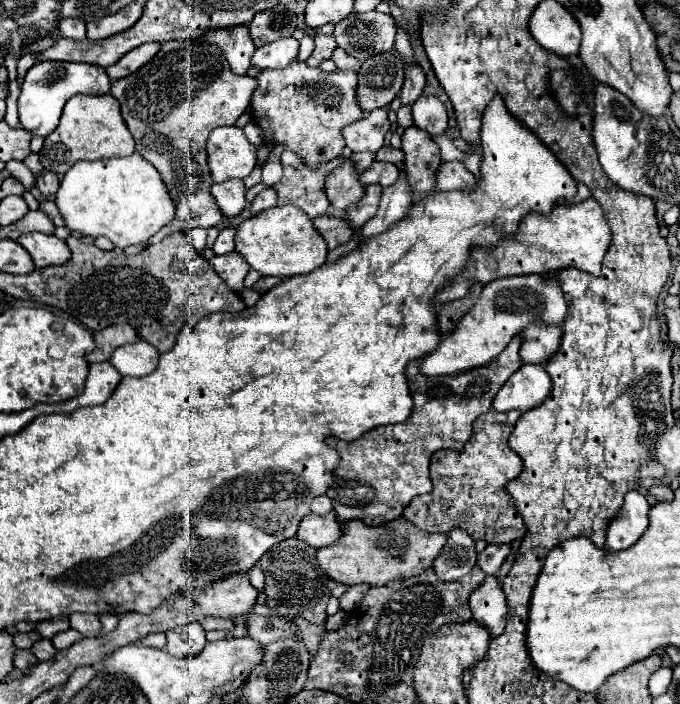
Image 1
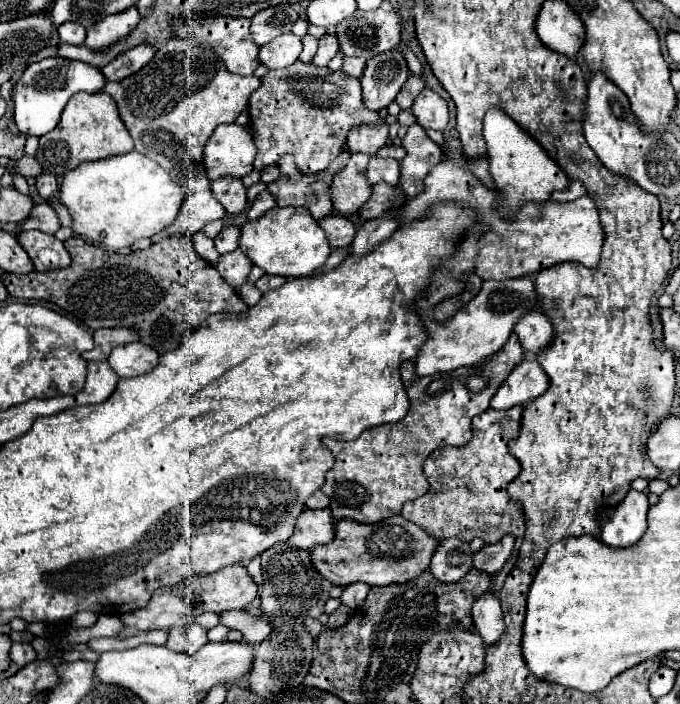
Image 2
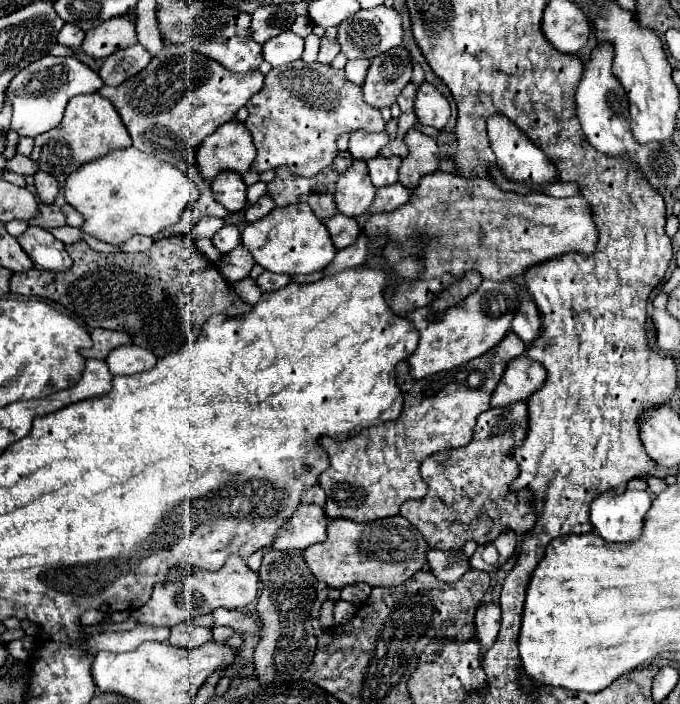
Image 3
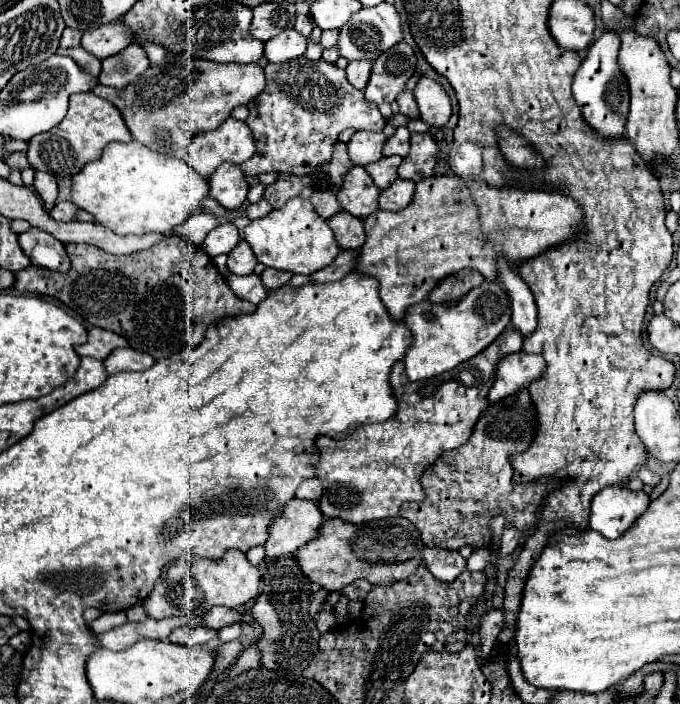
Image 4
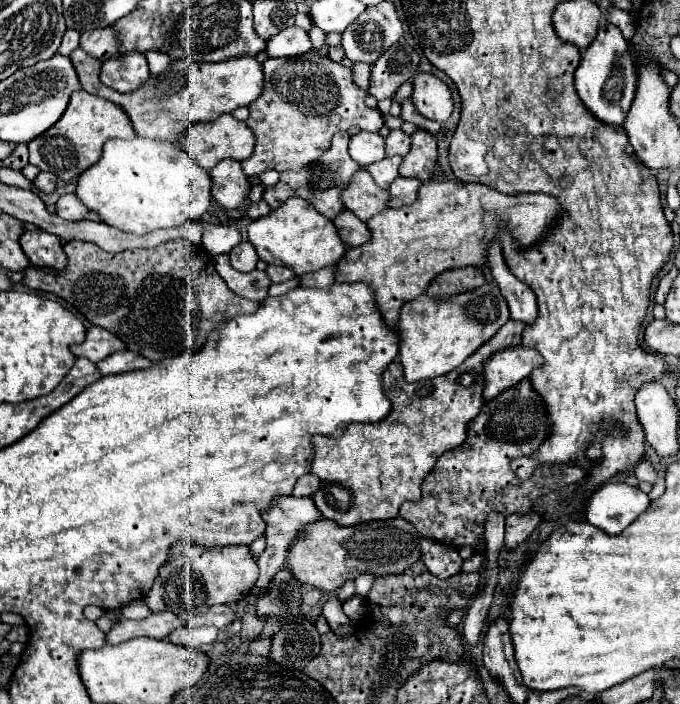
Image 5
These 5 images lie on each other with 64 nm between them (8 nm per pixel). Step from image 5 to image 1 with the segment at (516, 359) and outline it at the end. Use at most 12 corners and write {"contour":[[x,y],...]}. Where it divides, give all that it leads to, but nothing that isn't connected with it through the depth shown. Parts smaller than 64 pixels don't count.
{"contour":[[524,364],[498,390],[496,412],[532,410],[552,380],[544,366]]}

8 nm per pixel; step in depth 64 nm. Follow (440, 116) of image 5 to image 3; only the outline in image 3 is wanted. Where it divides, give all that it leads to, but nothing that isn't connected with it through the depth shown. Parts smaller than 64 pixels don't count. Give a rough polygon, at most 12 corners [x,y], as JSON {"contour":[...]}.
{"contour":[[432,84],[418,88],[414,102],[420,124],[440,128],[450,102]]}

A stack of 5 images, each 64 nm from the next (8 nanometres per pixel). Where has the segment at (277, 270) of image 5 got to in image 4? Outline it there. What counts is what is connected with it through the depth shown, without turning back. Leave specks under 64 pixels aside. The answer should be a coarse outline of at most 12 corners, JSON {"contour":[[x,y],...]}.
{"contour":[[266,268],[260,274],[264,288],[276,290],[290,282],[290,272]]}

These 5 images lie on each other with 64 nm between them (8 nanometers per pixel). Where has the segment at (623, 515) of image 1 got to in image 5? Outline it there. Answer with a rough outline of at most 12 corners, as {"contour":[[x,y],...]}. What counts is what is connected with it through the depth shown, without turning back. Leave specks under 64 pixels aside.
{"contour":[[610,482],[588,498],[586,520],[618,536],[648,508],[640,488]]}

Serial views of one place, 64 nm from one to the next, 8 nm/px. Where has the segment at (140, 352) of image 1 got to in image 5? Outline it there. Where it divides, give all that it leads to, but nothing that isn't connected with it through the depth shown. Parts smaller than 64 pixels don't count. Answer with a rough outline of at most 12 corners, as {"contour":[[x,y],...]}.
{"contour":[[130,350],[98,362],[102,376],[150,368],[152,362]]}

